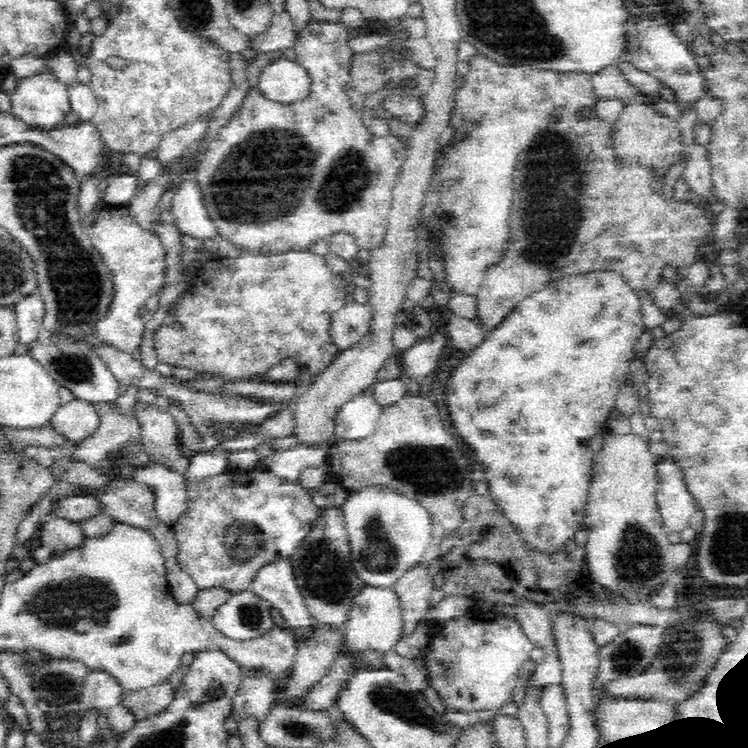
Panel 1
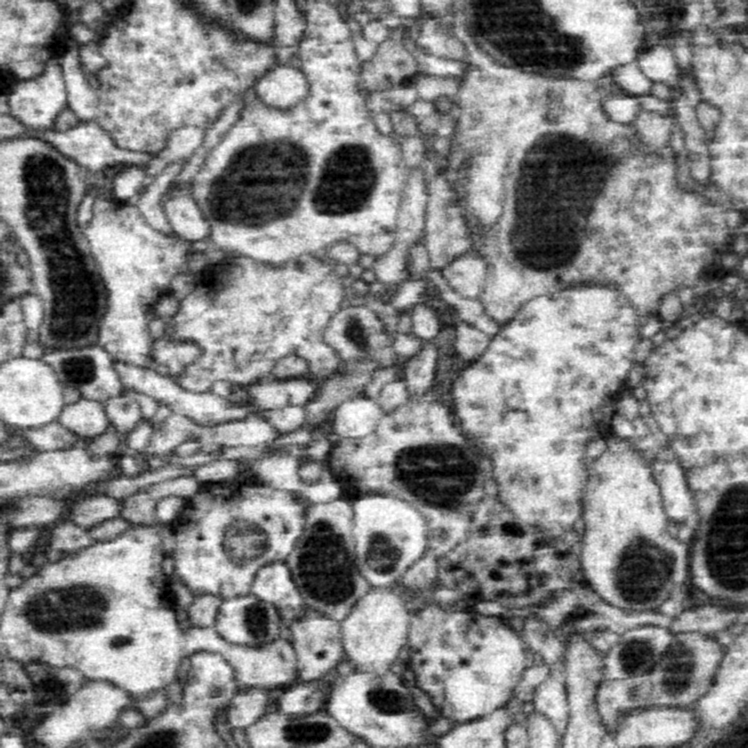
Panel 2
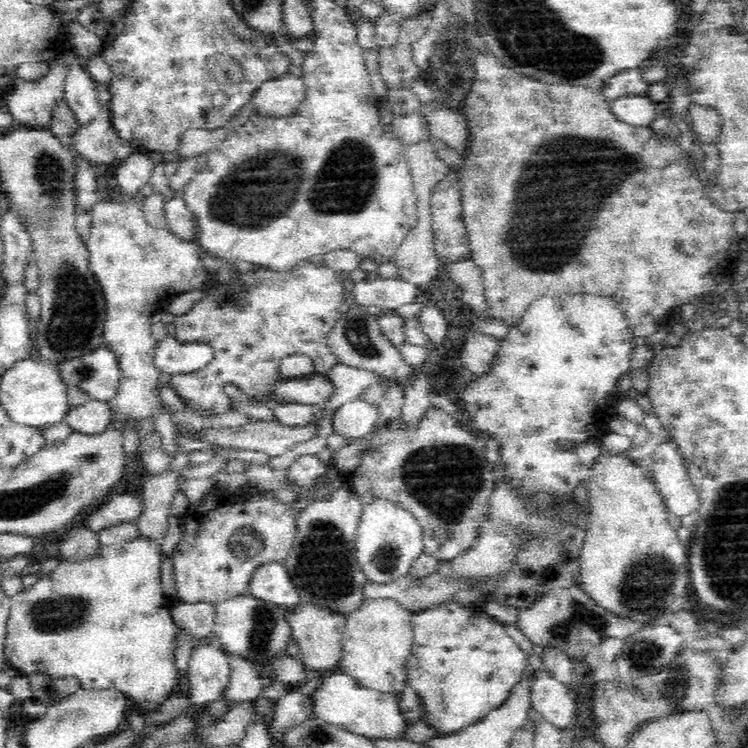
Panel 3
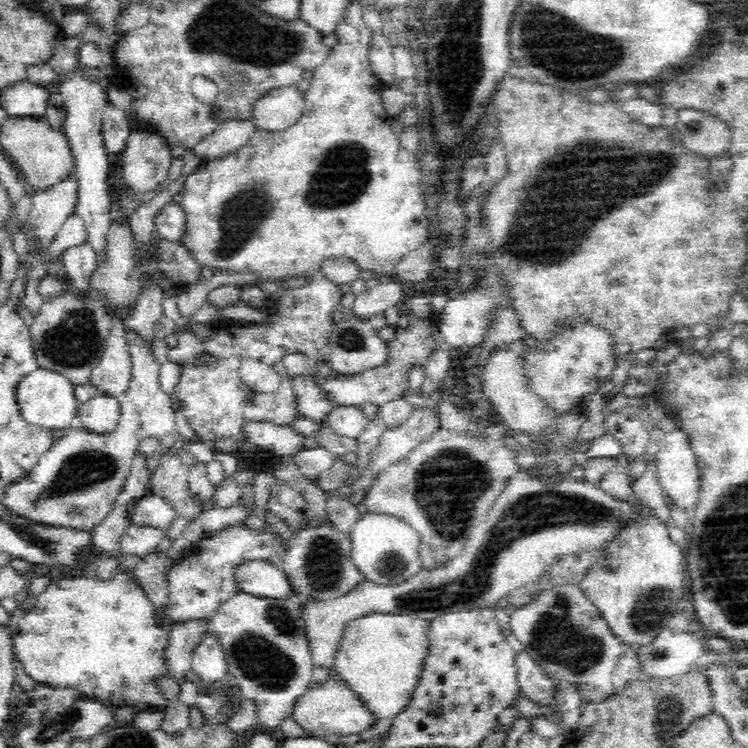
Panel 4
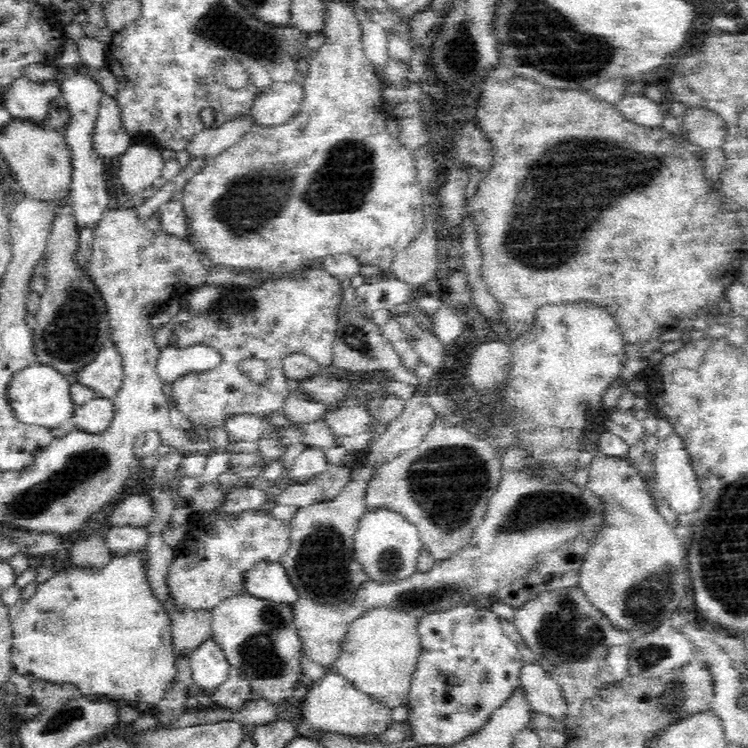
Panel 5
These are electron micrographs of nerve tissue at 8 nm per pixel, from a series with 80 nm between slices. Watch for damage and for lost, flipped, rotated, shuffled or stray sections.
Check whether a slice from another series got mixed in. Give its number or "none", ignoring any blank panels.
none

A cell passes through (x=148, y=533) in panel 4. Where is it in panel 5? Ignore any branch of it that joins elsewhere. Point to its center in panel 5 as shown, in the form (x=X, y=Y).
(x=121, y=540)

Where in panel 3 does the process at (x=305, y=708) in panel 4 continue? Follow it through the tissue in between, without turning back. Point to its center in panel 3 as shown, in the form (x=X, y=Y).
(x=374, y=714)

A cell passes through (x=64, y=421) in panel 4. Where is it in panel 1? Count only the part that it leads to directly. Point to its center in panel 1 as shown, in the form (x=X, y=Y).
(x=18, y=392)

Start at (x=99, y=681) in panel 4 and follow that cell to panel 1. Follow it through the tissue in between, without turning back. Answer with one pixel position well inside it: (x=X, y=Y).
(x=99, y=603)

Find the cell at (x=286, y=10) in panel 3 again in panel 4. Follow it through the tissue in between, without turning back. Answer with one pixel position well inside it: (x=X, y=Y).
(x=321, y=8)

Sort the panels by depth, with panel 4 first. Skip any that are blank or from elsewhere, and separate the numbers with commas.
4, 5, 3, 2, 1

